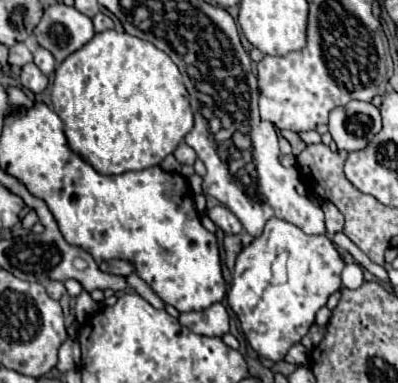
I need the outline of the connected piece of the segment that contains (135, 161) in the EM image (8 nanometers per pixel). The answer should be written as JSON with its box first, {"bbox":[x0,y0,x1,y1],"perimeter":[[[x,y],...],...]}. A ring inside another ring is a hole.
{"bbox":[53,30,193,174],"perimeter":[[[107,30],[95,34],[55,70],[53,110],[65,124],[71,150],[99,174],[161,164],[193,128],[189,94],[171,58],[141,38]]]}

